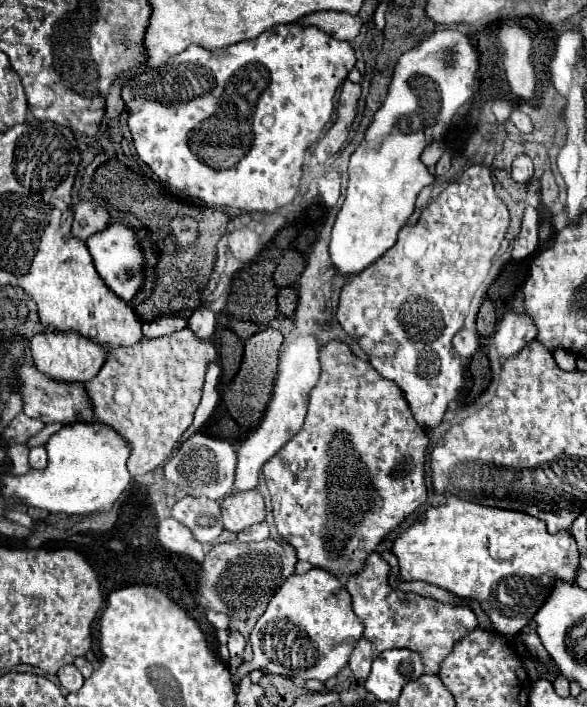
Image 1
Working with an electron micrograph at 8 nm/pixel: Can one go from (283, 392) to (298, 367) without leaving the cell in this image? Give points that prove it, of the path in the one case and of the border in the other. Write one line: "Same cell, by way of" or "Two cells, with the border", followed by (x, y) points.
Same cell, by way of (285, 378)

